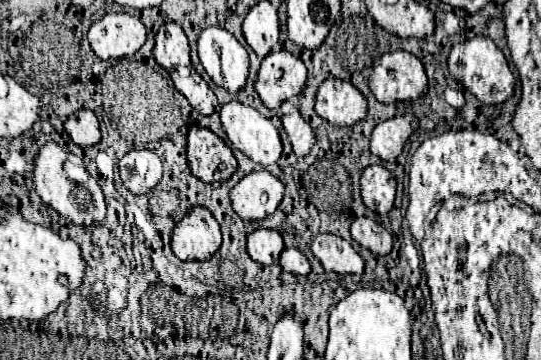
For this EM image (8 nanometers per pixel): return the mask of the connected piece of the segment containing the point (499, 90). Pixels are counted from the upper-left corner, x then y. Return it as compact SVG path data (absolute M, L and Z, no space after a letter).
M477 35L473 39L467 39L467 41L453 45L451 53L447 57L447 67L449 67L451 77L457 79L459 83L463 83L463 87L467 91L471 91L481 103L497 105L513 95L515 79L513 79L513 73L509 69L509 63L505 59L505 55L497 49L497 45L487 37Z

